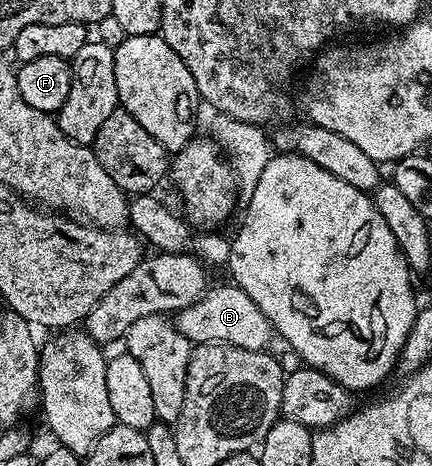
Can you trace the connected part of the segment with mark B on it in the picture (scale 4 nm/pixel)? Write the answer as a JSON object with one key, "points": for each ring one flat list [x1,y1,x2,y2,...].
{"points":[[227,284,209,289,196,304,177,311,176,325,178,330,191,344,223,342,229,346,239,346,249,350,266,350,272,339,272,327,269,320,252,304,248,292,238,286]]}

